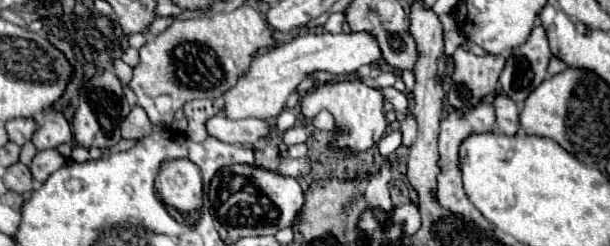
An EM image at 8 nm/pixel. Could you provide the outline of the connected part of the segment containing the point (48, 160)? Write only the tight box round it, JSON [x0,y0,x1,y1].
[30,150,66,184]

